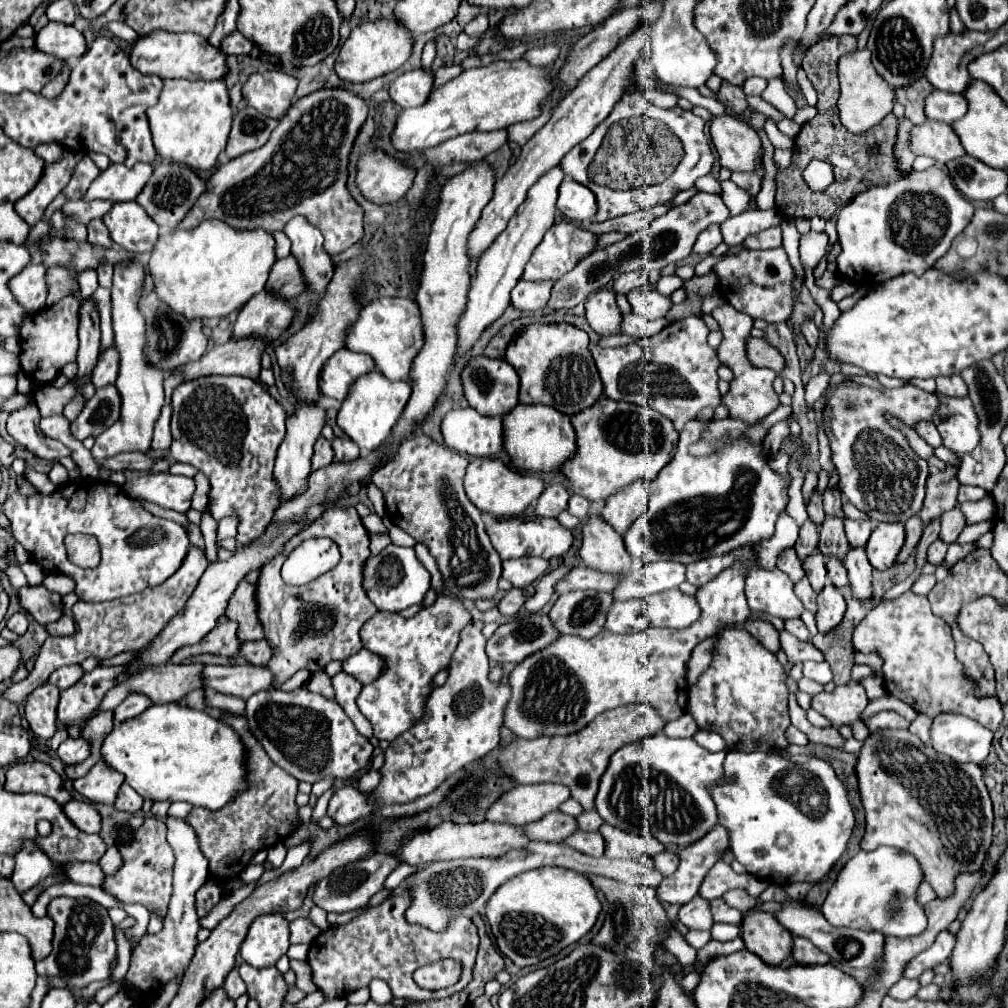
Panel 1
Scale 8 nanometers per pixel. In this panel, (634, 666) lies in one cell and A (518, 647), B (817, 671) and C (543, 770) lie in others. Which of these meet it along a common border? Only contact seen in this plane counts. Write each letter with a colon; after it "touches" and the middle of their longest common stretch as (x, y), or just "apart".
A: touches (536, 650)
B: apart
C: touches (594, 718)

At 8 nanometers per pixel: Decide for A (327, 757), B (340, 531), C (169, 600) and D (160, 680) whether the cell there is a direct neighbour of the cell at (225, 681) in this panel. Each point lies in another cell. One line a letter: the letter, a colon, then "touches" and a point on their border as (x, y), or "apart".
A: touches (258, 691)
B: touches (271, 674)
C: apart
D: touches (200, 678)

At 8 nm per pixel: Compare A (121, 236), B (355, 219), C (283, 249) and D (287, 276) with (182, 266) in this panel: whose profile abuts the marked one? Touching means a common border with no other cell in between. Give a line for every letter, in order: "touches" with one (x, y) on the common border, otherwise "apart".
A: touches (156, 241)
B: touches (228, 225)
C: touches (274, 246)
D: touches (268, 274)

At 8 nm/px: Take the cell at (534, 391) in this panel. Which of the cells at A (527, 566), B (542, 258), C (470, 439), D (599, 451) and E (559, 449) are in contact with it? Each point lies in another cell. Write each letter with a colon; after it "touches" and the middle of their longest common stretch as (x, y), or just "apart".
A: apart
B: apart
C: apart
D: touches (588, 408)
E: touches (546, 405)

